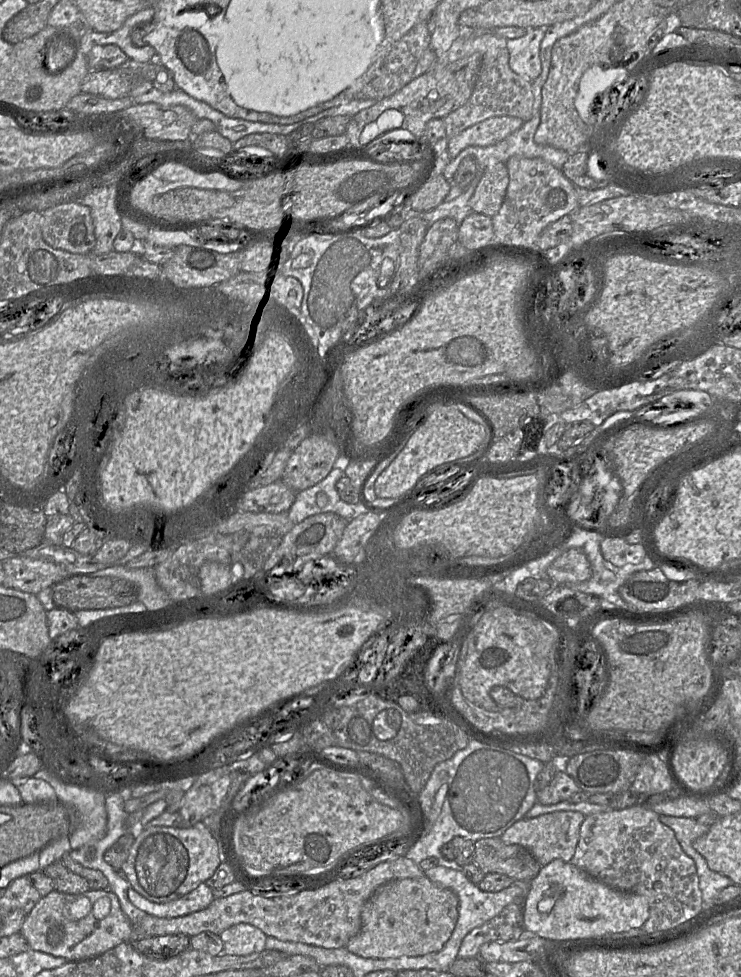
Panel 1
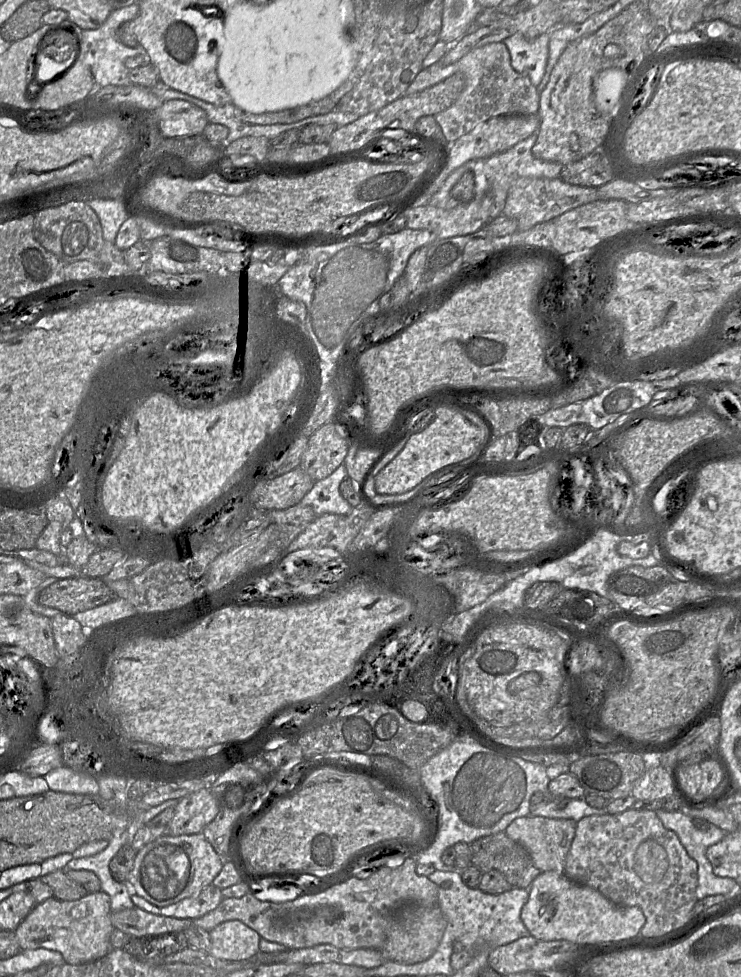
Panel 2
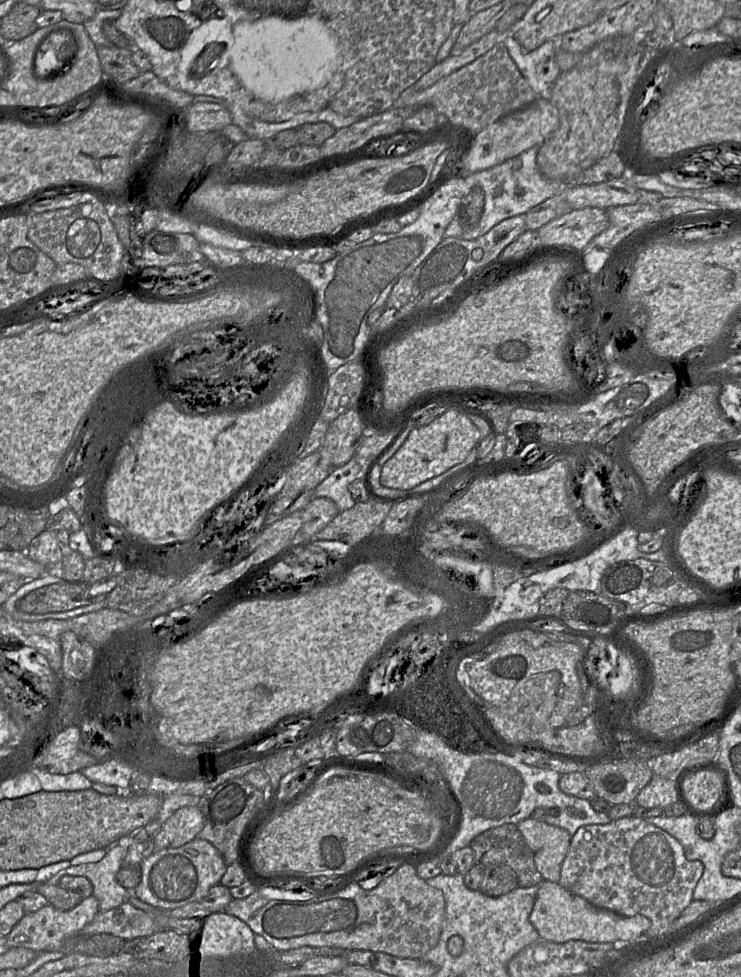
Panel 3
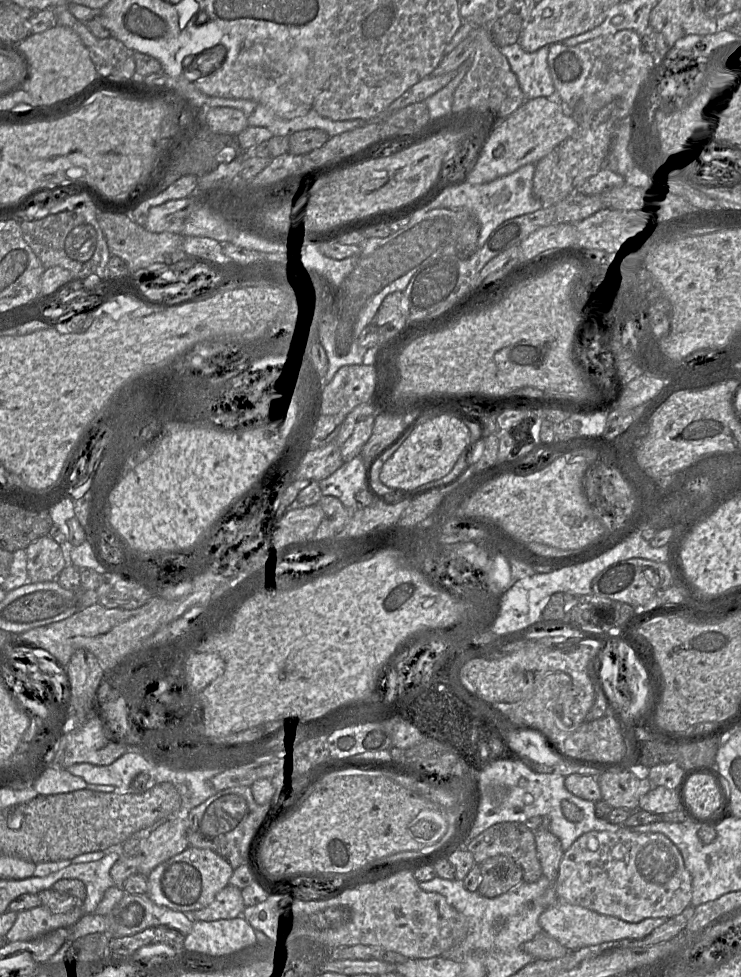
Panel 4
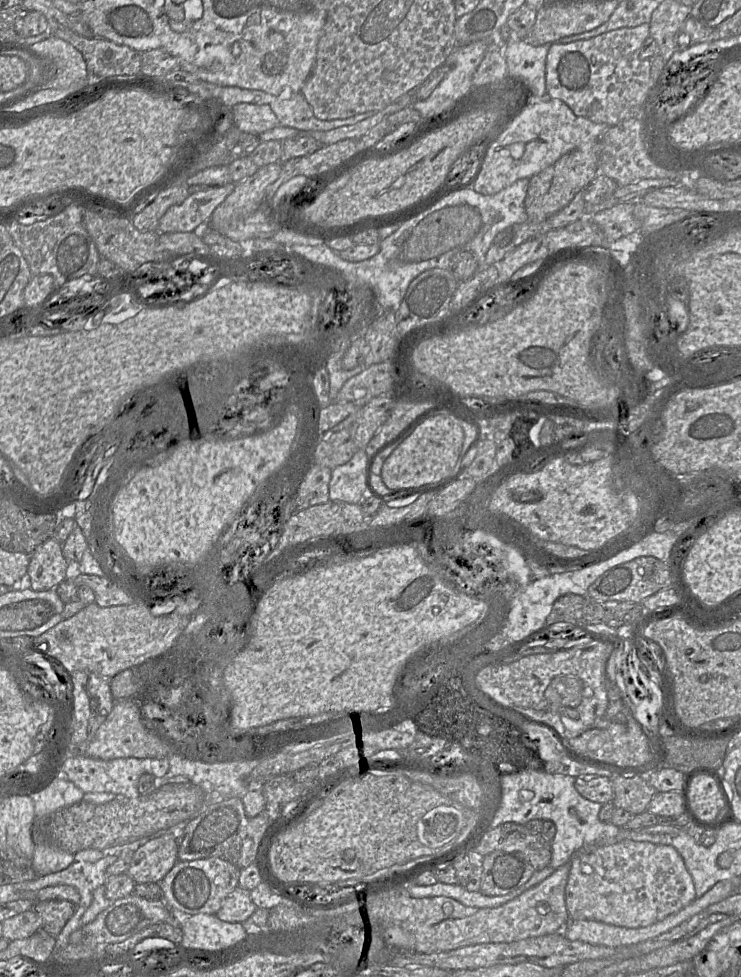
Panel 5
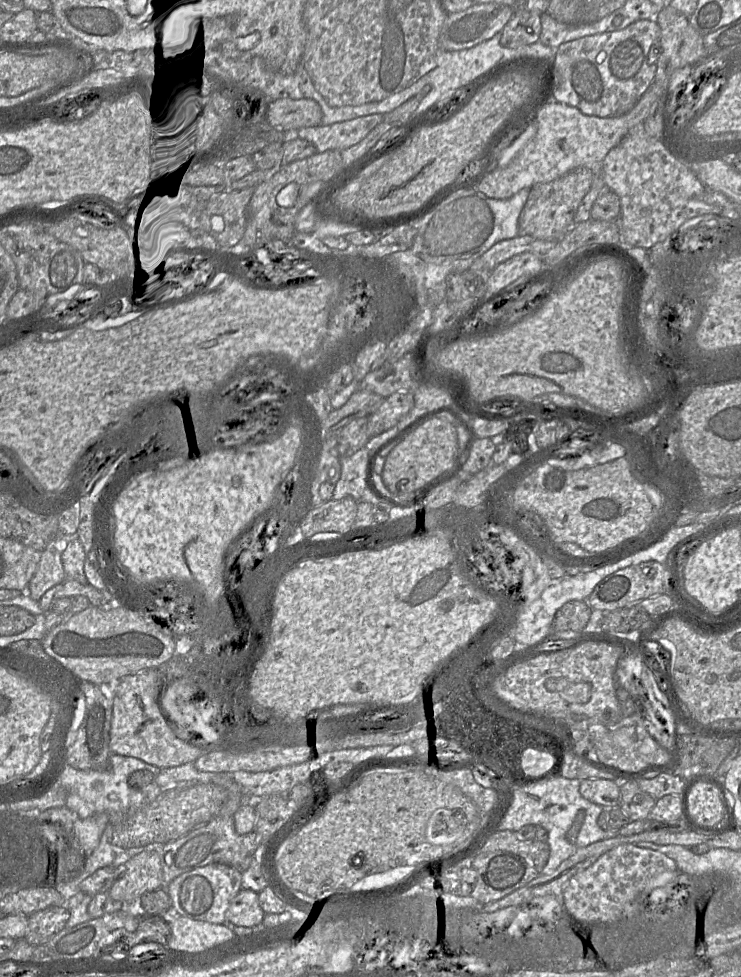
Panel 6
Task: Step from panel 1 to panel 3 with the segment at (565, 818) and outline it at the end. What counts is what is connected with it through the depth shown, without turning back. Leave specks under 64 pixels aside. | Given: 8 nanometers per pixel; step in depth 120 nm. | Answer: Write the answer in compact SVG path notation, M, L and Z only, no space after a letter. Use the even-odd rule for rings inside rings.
M531 817L520 821L517 827L534 855L535 866L542 875L543 880L554 883L559 882L562 863L568 853L572 839L568 831Z

